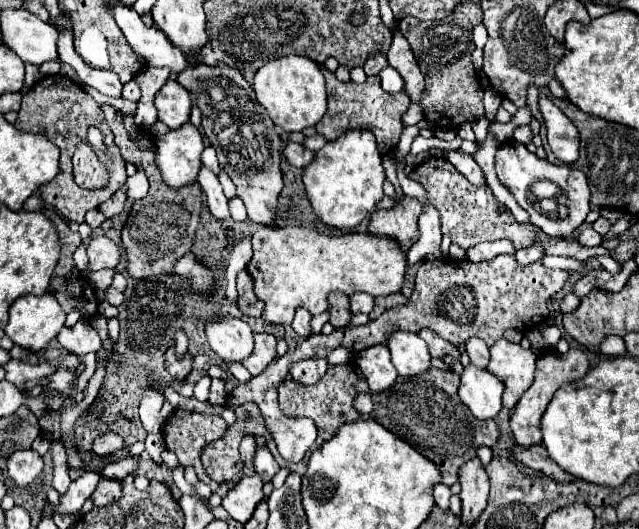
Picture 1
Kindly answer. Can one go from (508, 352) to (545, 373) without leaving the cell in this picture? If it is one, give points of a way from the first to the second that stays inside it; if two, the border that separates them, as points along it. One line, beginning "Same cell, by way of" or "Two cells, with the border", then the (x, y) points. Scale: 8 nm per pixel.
Two cells, with the border (513, 410), (520, 397), (532, 386), (538, 355)

